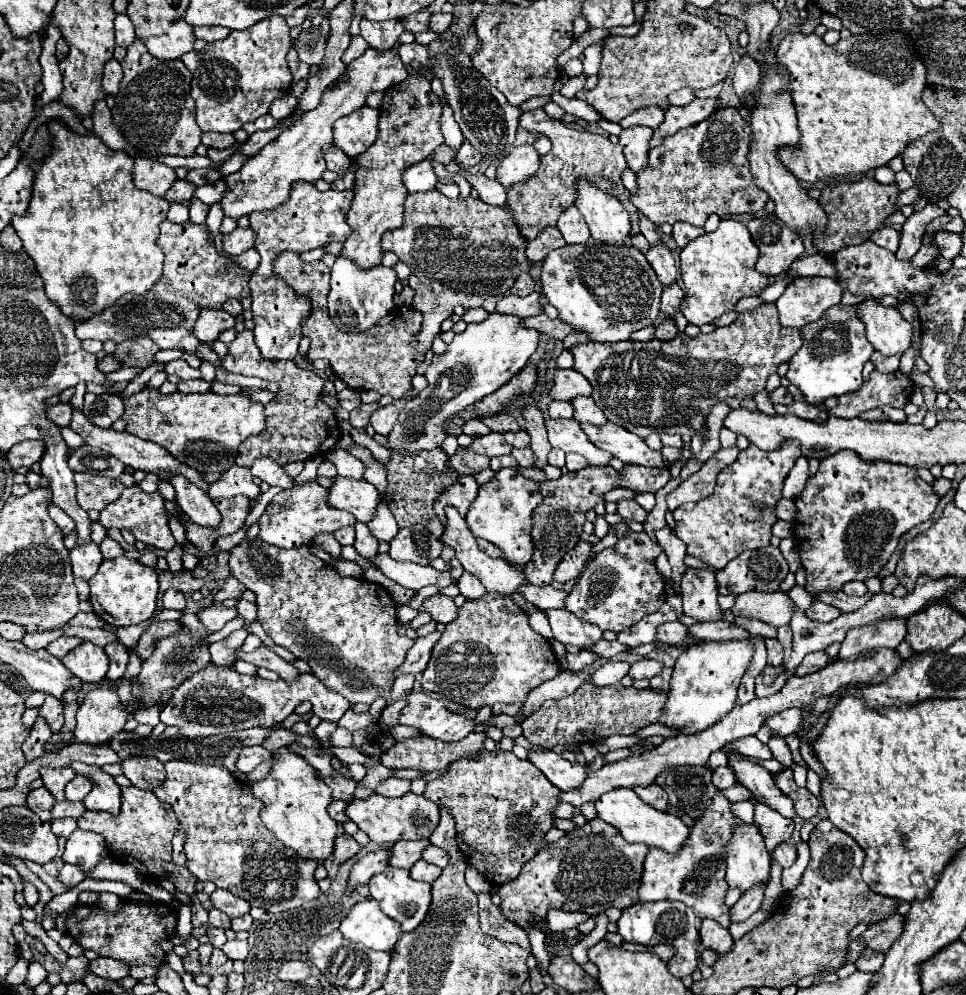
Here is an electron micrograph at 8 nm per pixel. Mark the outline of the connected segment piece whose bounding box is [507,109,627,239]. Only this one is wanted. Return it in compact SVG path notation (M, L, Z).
M533 109L533 111L521 113L519 125L523 129L535 129L535 131L547 135L553 143L553 149L541 157L541 167L529 181L507 187L509 209L513 211L517 227L525 239L537 237L539 231L547 225L555 225L559 215L565 209L575 205L579 181L587 181L617 199L621 199L625 195L627 189L621 181L621 175L623 175L627 163L625 163L621 147L613 145L607 137L589 133L583 129L579 129L579 131L569 129L561 121L551 119L543 109Z

